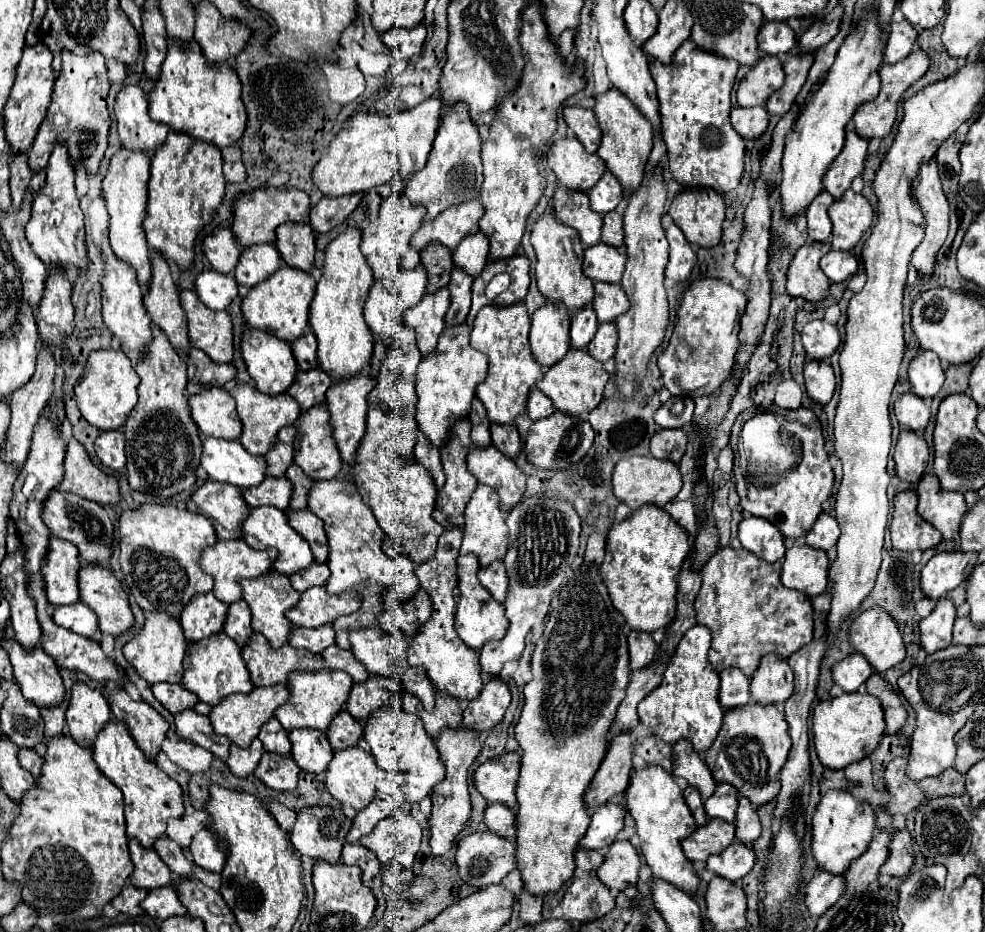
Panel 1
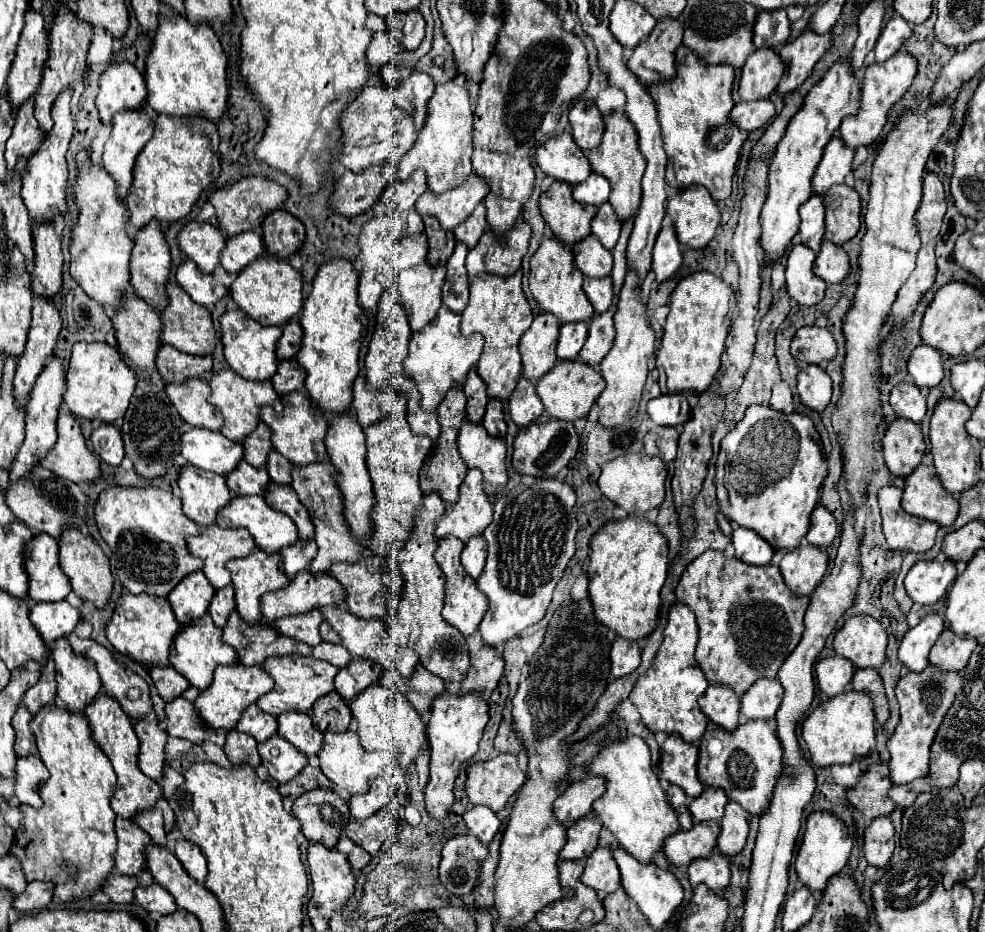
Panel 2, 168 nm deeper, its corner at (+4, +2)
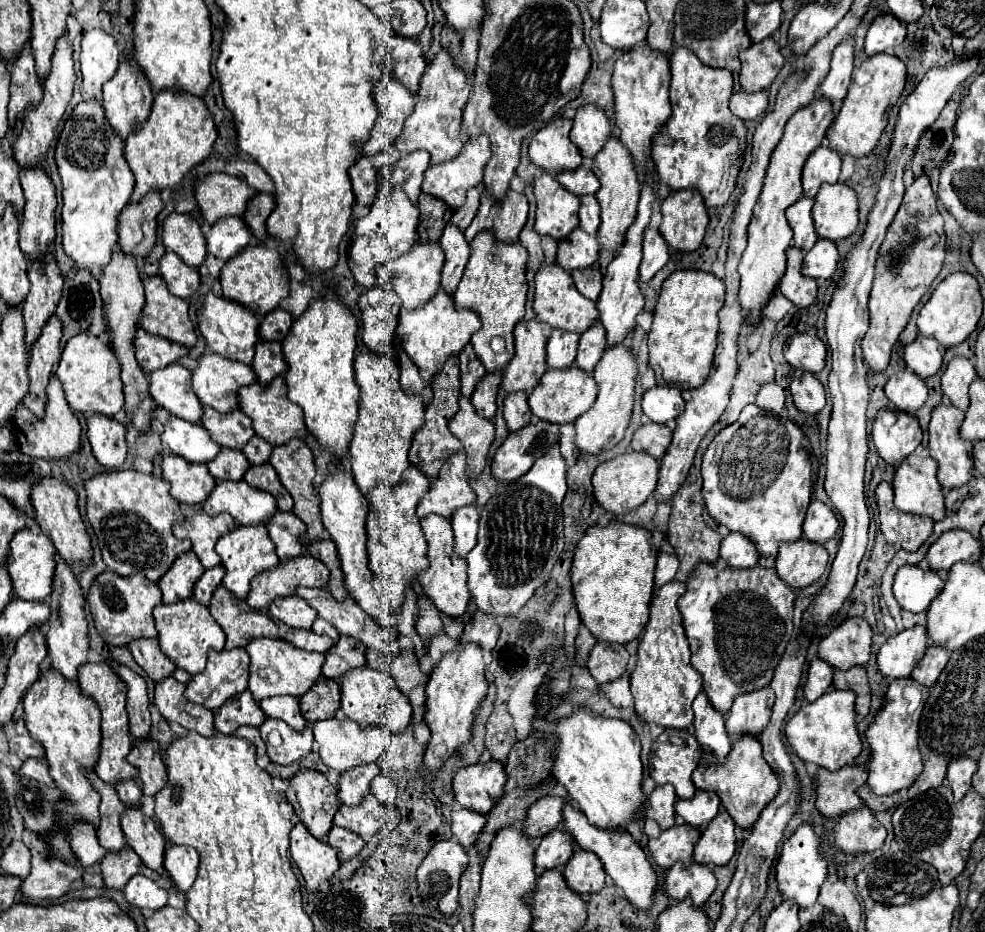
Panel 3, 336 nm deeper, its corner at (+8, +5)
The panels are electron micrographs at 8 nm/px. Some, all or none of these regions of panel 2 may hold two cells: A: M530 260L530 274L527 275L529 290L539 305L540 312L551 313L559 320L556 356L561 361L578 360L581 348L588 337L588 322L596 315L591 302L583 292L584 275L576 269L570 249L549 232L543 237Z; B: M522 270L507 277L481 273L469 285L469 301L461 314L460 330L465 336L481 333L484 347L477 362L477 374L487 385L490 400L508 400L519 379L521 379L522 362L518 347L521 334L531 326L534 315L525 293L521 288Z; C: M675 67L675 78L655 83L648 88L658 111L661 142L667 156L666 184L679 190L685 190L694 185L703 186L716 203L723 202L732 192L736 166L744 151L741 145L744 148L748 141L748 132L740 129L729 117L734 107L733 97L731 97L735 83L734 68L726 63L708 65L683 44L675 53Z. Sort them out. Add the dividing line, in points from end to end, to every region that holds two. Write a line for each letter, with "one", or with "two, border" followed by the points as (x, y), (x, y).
A: two, border (587, 323), (576, 321), (565, 322), (560, 325)
B: one
C: one

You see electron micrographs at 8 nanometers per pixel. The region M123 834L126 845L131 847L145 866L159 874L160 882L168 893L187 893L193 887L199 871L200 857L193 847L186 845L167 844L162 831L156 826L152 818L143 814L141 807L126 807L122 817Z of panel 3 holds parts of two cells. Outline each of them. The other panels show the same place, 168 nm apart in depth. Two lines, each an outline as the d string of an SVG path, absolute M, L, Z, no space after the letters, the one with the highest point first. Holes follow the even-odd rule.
M126 807L122 828L126 845L137 853L145 866L159 874L164 889L175 894L176 888L164 869L164 851L168 844L153 819L143 814L141 807Z
M170 843L164 851L164 869L174 888L182 894L193 887L199 871L200 857L193 847Z

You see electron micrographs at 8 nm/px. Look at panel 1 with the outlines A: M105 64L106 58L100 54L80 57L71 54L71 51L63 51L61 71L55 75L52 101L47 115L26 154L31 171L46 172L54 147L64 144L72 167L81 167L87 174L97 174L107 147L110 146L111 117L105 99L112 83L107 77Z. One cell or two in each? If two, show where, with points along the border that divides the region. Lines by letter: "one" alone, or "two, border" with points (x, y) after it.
A: one

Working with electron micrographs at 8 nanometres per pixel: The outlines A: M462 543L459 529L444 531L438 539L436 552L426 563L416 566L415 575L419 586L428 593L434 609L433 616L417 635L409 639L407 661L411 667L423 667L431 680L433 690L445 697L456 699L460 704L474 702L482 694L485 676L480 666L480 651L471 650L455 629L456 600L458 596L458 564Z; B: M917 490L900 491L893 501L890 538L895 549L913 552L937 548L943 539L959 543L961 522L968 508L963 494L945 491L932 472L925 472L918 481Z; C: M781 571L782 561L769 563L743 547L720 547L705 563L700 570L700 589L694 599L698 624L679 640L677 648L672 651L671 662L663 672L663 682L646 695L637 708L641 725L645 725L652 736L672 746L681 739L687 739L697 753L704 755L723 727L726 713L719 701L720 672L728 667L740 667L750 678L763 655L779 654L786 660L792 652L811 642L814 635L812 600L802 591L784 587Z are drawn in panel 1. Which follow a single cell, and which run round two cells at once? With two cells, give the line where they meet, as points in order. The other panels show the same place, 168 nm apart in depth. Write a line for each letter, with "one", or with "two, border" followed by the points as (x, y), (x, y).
A: one
B: two, border (916, 491), (916, 511), (943, 538)
C: two, border (698, 624), (703, 624), (711, 635), (708, 662), (719, 672)

